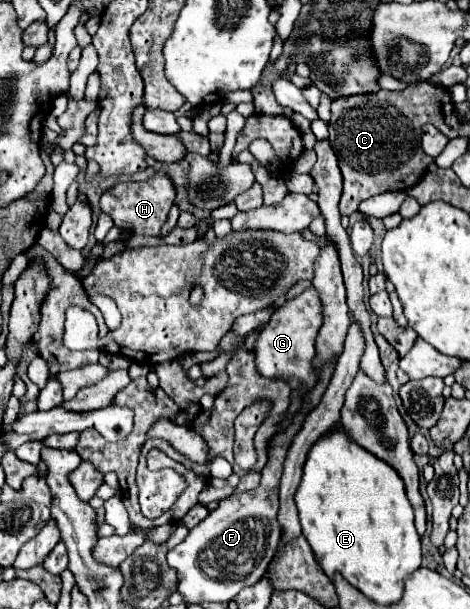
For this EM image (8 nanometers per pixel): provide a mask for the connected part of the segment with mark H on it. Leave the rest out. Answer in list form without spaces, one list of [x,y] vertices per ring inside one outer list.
[[[155,171],[147,181],[127,181],[113,185],[100,199],[100,208],[110,215],[114,224],[123,231],[133,234],[157,236],[167,221],[167,213],[175,201],[175,185],[165,171]]]

